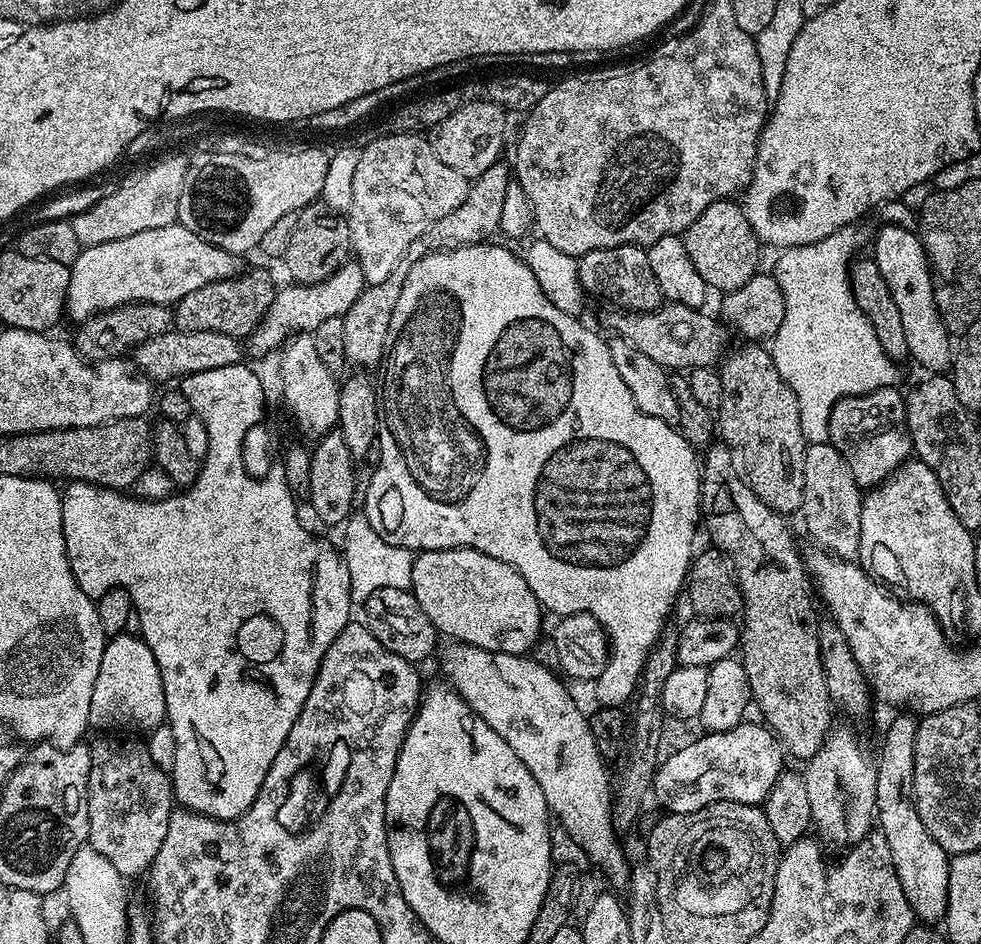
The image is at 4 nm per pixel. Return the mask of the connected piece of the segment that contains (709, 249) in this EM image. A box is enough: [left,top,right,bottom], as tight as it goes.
[682,199,760,294]

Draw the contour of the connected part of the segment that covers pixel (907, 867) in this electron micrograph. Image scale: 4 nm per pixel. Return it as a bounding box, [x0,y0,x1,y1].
[875,714,950,926]

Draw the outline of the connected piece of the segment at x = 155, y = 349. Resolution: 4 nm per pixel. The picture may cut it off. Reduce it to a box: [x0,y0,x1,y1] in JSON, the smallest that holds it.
[134,330,246,382]

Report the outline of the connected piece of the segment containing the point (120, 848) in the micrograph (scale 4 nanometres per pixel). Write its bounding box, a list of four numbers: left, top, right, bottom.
[88,734,174,878]

